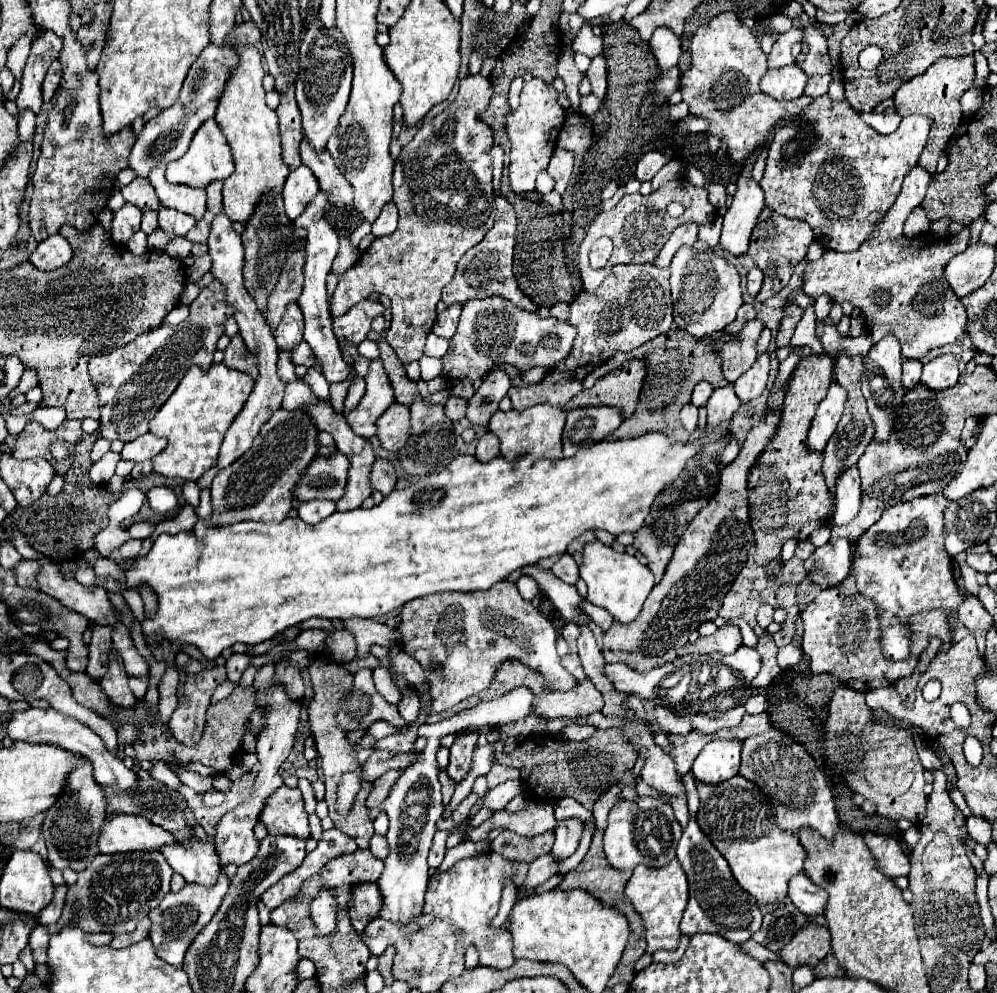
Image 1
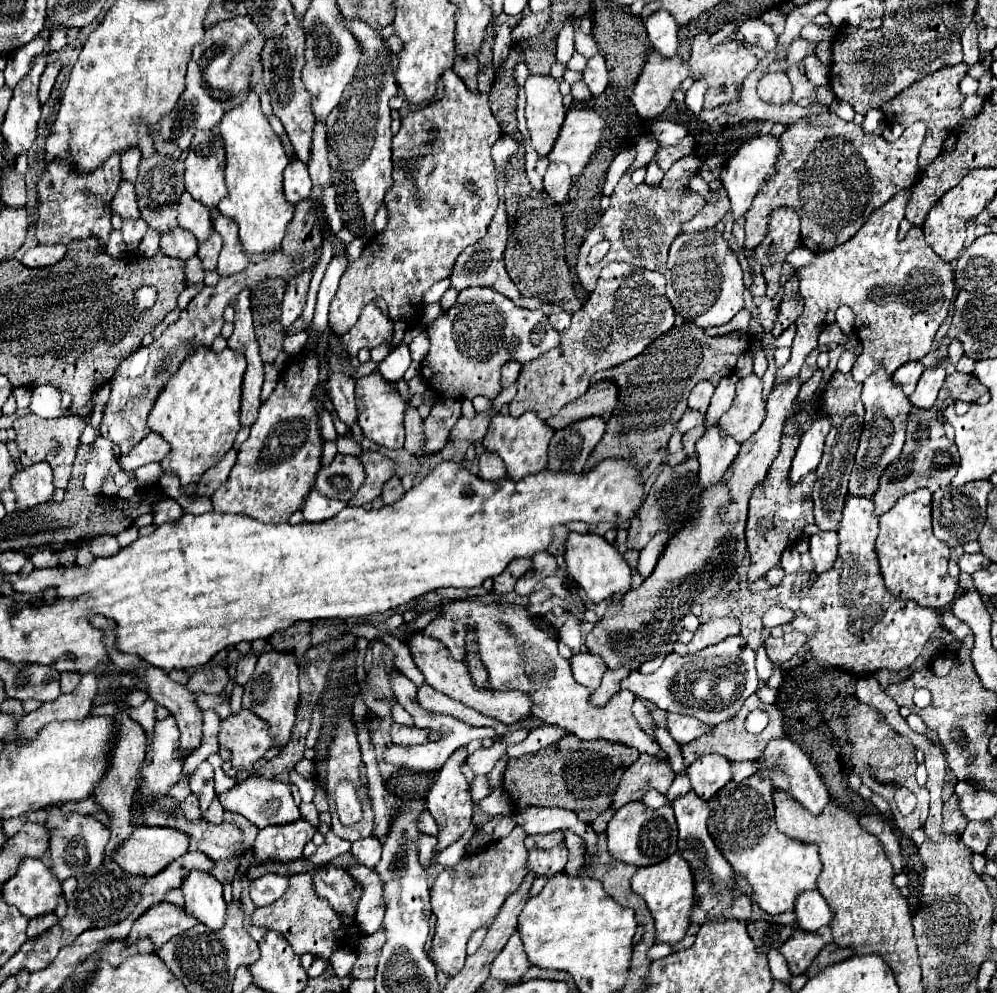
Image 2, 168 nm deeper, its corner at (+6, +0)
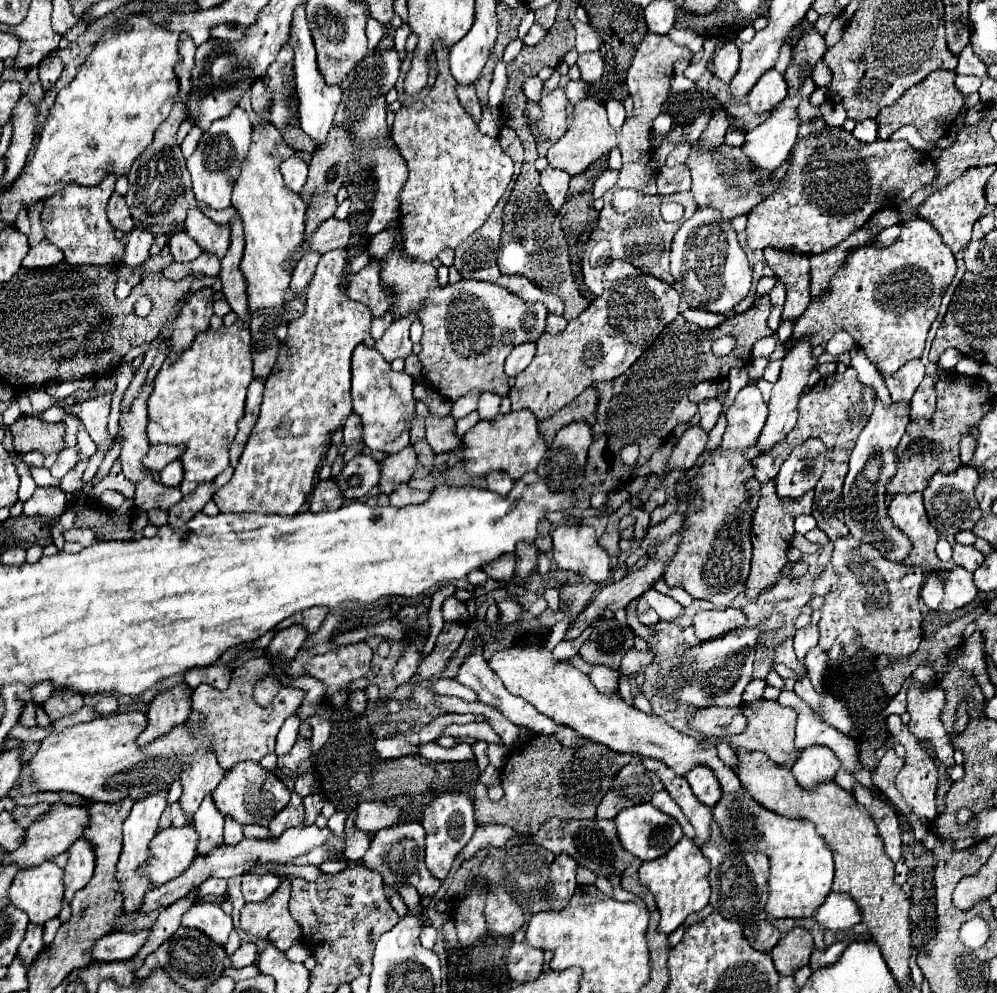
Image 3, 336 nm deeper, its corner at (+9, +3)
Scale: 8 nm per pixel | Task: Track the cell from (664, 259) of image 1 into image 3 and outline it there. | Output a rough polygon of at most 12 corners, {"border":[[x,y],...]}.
{"border":[[691,144],[699,208],[731,220],[779,190],[741,148]]}

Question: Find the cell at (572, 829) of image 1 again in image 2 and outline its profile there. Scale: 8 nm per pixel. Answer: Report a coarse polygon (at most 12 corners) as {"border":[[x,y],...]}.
{"border":[[568,847],[532,849],[528,871],[552,877],[564,871]]}

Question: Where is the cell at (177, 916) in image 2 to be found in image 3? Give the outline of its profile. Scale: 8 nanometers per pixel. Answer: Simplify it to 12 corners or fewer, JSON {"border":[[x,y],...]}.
{"border":[[109,932],[93,944],[97,962],[129,960],[149,932]]}

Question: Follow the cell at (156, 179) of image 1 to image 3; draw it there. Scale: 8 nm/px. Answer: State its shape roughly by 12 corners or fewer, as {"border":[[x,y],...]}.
{"border":[[201,210],[187,214],[187,234],[219,260],[229,248],[229,226]]}

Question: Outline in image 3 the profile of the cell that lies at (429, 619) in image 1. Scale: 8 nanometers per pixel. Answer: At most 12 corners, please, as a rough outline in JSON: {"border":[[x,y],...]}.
{"border":[[541,646],[495,652],[511,694],[615,752],[739,778],[705,740],[597,692]]}

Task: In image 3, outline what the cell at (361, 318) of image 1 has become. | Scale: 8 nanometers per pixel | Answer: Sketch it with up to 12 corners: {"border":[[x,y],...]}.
{"border":[[387,312],[373,318],[371,336],[379,340],[391,326],[393,316]]}

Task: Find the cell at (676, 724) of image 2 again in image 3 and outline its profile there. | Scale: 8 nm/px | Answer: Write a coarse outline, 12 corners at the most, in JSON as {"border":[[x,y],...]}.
{"border":[[709,706],[691,718],[705,738],[741,734],[741,706]]}

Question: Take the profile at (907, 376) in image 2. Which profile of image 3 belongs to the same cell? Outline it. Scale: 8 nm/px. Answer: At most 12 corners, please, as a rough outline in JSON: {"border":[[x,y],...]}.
{"border":[[911,360],[883,376],[893,402],[911,402],[925,368]]}

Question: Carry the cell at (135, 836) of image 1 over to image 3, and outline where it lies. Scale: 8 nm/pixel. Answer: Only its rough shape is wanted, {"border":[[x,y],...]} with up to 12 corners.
{"border":[[191,824],[159,832],[141,874],[155,886],[181,876],[197,856]]}

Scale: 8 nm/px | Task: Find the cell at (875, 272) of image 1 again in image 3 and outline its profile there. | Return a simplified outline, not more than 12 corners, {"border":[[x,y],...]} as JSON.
{"border":[[913,218],[849,254],[793,330],[883,374],[923,356],[955,256]]}

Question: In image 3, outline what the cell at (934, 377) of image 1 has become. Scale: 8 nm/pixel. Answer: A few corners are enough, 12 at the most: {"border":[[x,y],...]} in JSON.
{"border":[[925,376],[911,400],[913,420],[935,414],[935,380]]}

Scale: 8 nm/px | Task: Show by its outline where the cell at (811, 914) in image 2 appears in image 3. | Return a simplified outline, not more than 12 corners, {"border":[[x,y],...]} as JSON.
{"border":[[831,892],[815,920],[847,930],[863,916],[851,896]]}

